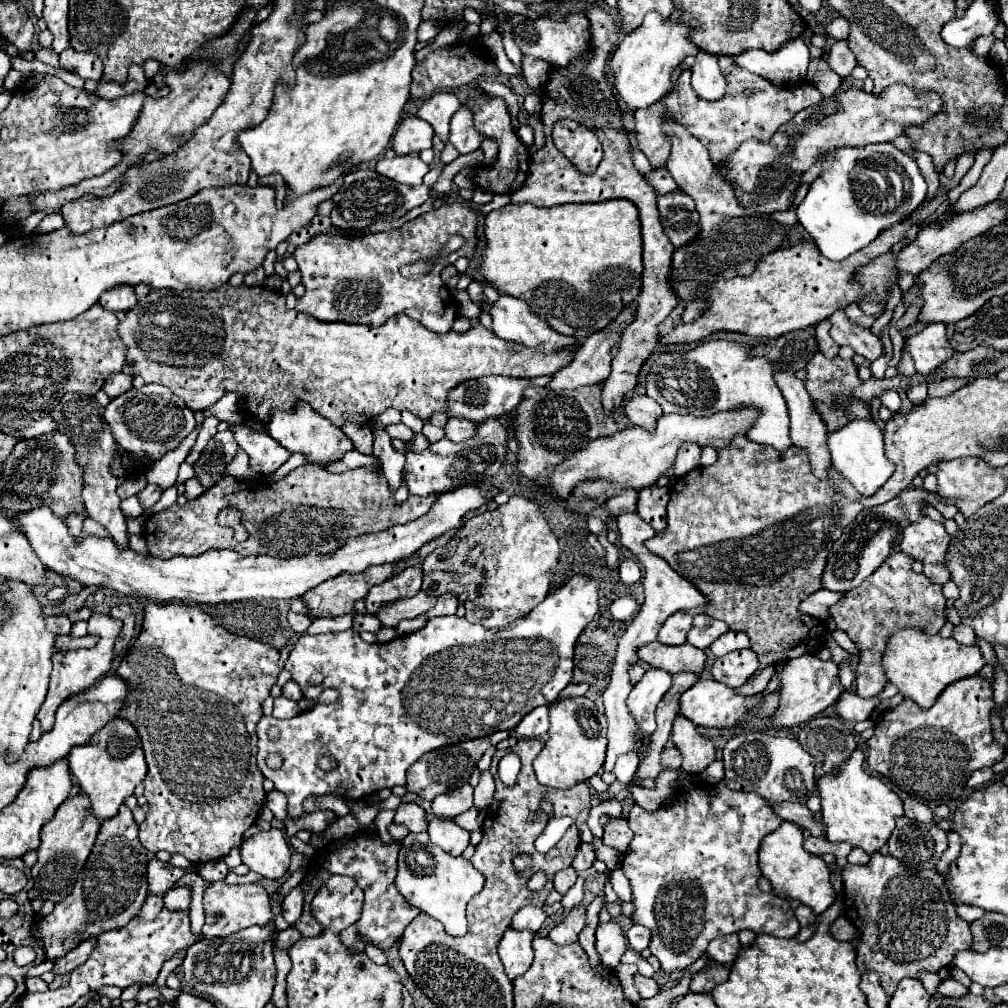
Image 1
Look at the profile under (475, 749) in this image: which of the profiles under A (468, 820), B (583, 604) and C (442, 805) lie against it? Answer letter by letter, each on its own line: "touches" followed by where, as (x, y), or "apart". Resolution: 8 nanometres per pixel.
A: apart
B: touches (450, 744)
C: touches (450, 791)

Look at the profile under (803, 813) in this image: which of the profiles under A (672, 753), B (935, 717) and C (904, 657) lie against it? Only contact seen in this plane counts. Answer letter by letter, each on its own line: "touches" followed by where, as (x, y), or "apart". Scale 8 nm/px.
A: apart
B: apart
C: apart

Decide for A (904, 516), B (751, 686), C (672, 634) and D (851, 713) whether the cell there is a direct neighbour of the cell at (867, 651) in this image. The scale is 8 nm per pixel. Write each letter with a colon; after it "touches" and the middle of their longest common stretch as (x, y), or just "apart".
A: touches (872, 572)
B: apart
C: apart
D: touches (871, 697)

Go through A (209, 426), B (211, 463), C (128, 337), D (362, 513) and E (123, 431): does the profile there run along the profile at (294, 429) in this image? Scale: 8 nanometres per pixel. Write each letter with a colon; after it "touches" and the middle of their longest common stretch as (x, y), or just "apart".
A: apart
B: apart
C: touches (310, 407)
D: touches (316, 463)
E: apart

